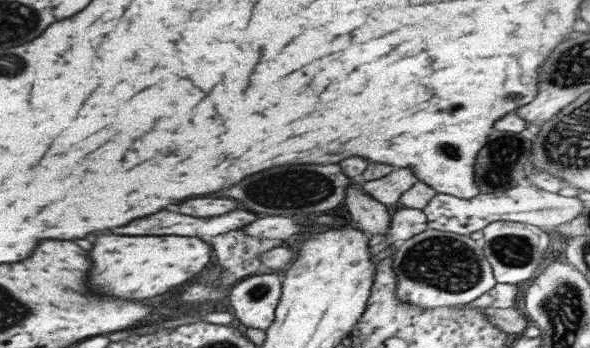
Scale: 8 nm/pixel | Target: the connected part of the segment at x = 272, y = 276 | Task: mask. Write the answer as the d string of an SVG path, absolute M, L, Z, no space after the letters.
M279 273L261 274L246 277L234 286L230 304L237 323L245 328L268 330L276 320L276 310L283 294L283 275Z

